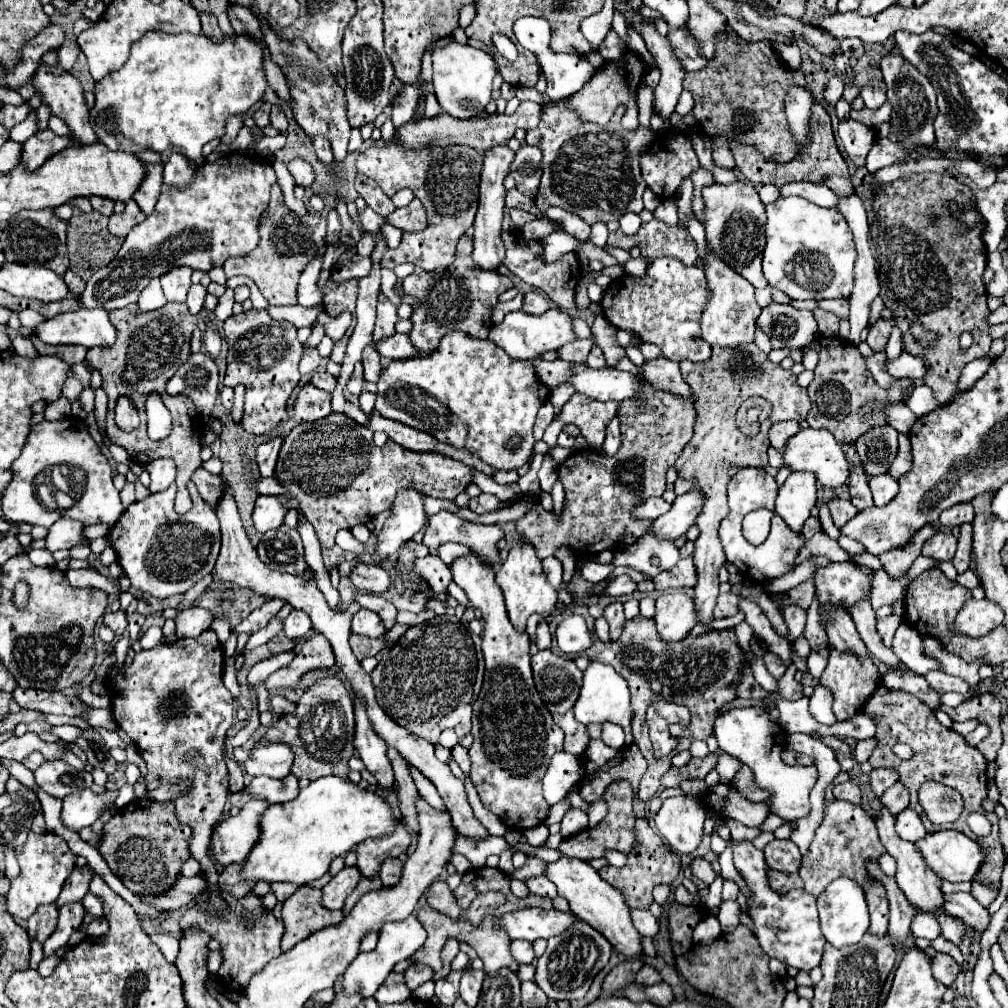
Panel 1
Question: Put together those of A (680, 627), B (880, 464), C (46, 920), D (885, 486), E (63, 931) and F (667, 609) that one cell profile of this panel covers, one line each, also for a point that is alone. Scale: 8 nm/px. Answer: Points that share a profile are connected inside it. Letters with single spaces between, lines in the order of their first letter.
A F
B
C
D
E

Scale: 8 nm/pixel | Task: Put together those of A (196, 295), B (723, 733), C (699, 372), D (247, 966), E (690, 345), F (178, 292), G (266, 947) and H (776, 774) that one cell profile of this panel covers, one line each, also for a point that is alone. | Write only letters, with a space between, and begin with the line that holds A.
A
B H
C
D G
E
F

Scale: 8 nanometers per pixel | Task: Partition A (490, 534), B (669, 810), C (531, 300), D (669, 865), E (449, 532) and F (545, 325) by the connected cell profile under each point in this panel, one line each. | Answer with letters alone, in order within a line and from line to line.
A E
B
C
D
F

